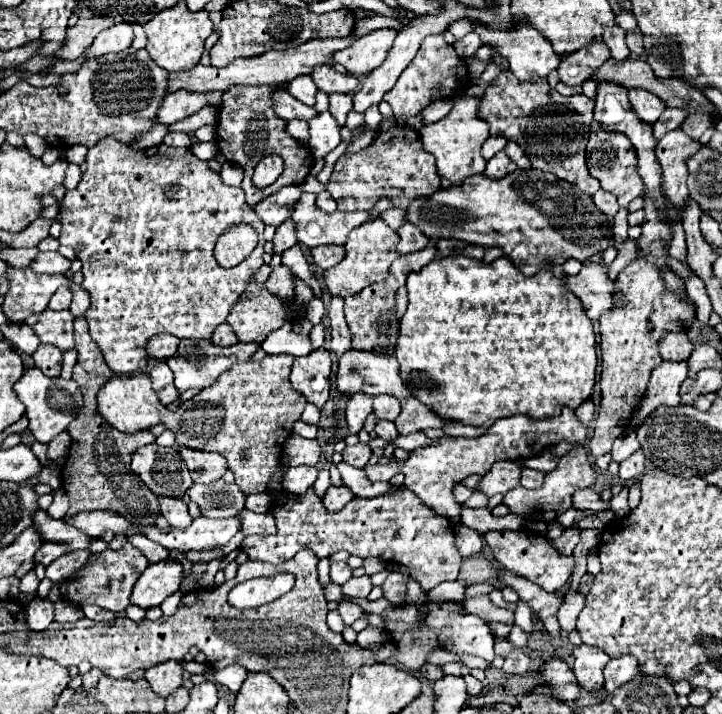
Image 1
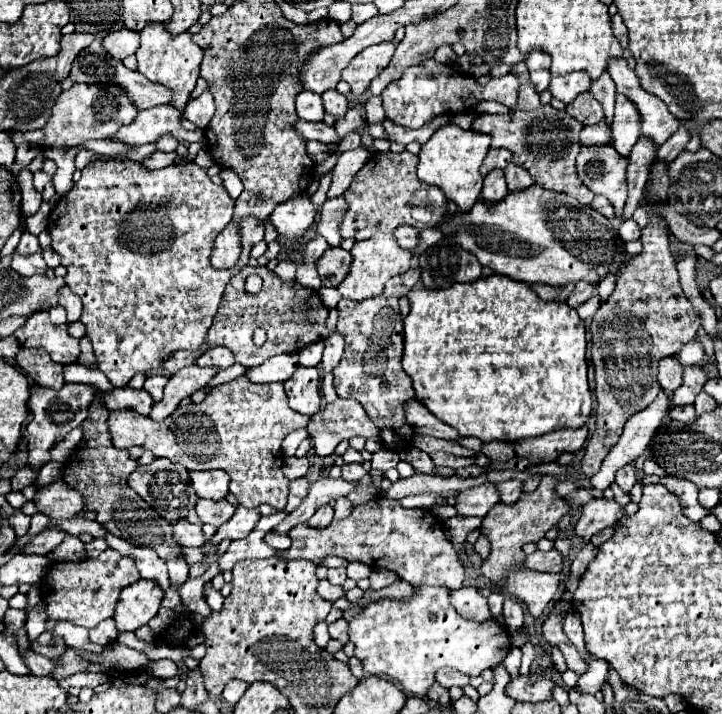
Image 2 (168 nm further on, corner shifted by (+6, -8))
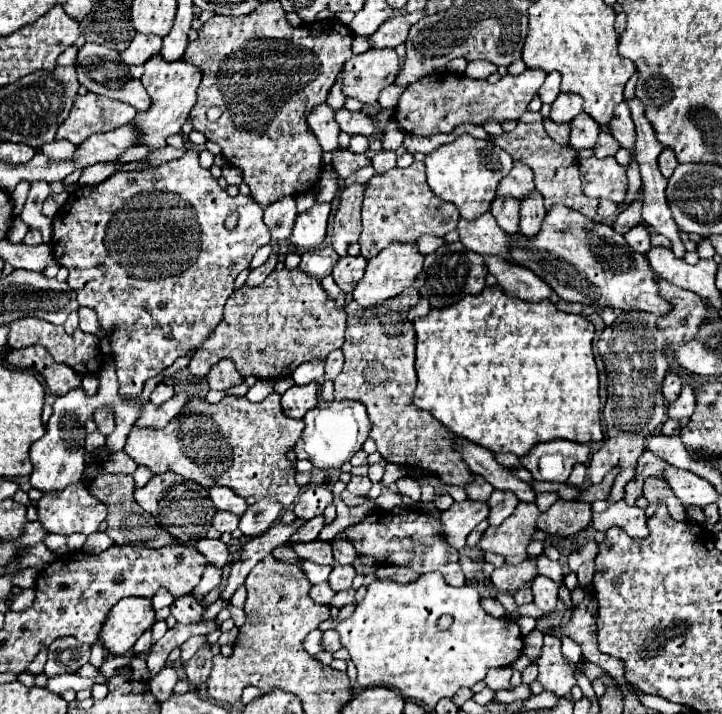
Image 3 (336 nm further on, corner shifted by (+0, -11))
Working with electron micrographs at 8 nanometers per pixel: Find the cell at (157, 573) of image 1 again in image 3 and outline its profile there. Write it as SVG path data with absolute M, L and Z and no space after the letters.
M127 597L121 599L107 615L107 623L99 633L99 643L111 655L125 655L133 649L135 641L151 629L155 623L155 611L151 599Z

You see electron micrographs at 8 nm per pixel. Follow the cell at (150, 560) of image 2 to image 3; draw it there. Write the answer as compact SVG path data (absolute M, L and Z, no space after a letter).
M159 589L159 593L157 593L151 601L153 601L153 609L155 609L155 611L159 611L159 609L163 609L163 607L169 607L169 605L173 603L173 597L171 597L171 593L169 593L169 591Z

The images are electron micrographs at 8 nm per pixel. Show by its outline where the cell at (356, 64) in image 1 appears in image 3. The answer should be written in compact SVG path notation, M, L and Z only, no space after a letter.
M369 49L367 53L353 55L343 63L343 95L359 99L365 105L375 105L379 93L387 85L393 85L399 69L401 65L395 49Z

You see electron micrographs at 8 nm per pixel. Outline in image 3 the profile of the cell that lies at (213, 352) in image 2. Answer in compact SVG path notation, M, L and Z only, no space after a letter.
M227 359L217 363L211 373L207 375L207 383L211 389L229 389L233 385L243 383L243 377L237 373L235 365L231 365Z

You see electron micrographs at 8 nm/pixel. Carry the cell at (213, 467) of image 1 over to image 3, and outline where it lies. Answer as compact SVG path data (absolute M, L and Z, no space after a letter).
M211 487L209 489L209 497L211 497L211 501L215 503L215 507L219 511L229 511L229 513L239 515L239 517L249 507L247 501L243 497L239 497L239 495L235 495L229 487Z

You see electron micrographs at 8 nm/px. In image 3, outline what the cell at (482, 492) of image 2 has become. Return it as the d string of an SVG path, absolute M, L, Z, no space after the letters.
M463 501L463 503L453 503L447 511L441 513L441 529L439 535L443 535L443 539L447 539L447 543L451 543L451 547L455 549L463 549L465 547L465 539L467 535L481 523L485 521L489 515L489 507L487 503L479 503L479 501Z

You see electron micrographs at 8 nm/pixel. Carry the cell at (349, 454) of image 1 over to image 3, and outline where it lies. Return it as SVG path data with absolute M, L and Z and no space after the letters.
M353 477L347 485L347 489L353 493L353 495L359 495L359 497L365 497L371 489L371 479L369 477Z

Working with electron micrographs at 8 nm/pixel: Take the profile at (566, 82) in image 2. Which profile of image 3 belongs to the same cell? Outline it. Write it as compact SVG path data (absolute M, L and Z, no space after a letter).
M561 93L555 103L551 105L551 115L549 119L555 123L571 123L573 117L577 117L583 111L583 99L575 93Z

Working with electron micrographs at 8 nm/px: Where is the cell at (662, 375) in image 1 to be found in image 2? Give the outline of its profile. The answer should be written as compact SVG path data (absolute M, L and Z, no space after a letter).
M659 390L657 400L653 400L653 404L649 404L649 408L643 408L641 412L637 412L637 416L631 416L625 422L619 442L611 448L611 452L603 460L601 470L591 478L593 488L597 488L597 490L609 488L611 482L615 480L615 472L619 468L623 468L625 464L635 462L645 452L647 444L651 442L651 436L661 426L663 418L669 414L669 410L671 410L669 394Z

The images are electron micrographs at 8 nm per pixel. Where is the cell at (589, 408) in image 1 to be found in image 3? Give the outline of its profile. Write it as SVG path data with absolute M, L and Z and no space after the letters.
M557 439L553 443L539 443L521 461L523 467L531 471L535 481L565 483L573 471L573 465L585 463L587 459L589 459L589 445Z

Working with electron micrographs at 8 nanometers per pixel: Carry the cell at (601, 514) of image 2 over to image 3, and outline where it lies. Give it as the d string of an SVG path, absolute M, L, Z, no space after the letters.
M625 501L611 503L607 511L593 515L593 527L603 533L611 527L621 527L627 535L637 539L645 539L649 535L645 509L639 509L635 505L631 507Z

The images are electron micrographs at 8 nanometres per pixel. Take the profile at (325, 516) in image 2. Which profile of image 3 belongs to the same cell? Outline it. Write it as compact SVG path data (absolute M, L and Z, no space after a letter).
M323 517L309 519L309 521L303 523L303 527L299 527L299 529L291 535L289 543L311 543L311 541L317 539L317 535L319 535L321 529L323 529Z

